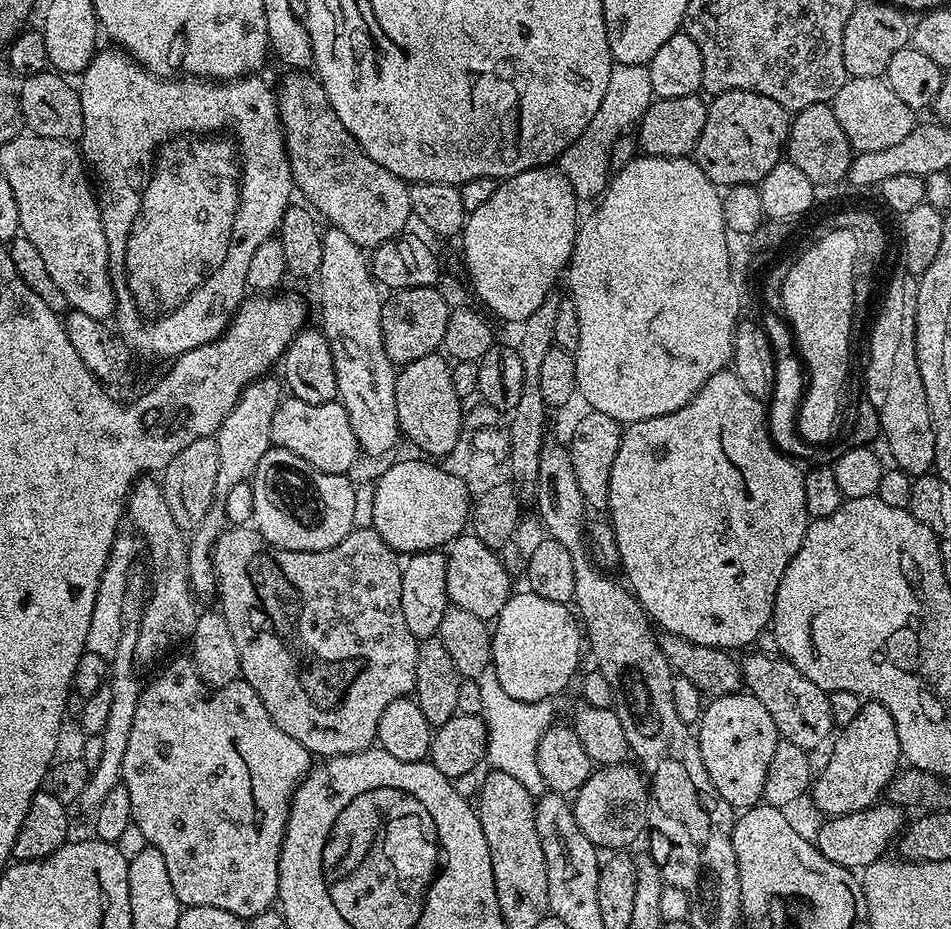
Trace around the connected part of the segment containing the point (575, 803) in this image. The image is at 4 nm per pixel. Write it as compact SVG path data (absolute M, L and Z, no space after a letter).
M635 763L600 766L575 793L571 806L582 834L586 834L586 838L590 838L597 849L624 850L627 844L637 843L635 840L639 838L640 831L648 824L650 788Z

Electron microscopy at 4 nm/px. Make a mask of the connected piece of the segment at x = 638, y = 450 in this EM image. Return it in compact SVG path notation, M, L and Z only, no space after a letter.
M731 370L713 373L686 404L670 414L636 420L621 431L618 458L614 458L614 466L610 470L607 506L607 511L612 512L610 527L616 538L618 564L619 567L624 567L624 572L628 575L627 587L640 603L640 607L655 623L657 620L661 624L660 628L665 633L681 636L692 644L735 650L734 648L740 648L743 644L751 645L763 628L769 627L778 582L782 582L786 566L790 566L794 554L798 554L810 523L806 510L804 472L796 467L797 461L785 456L772 443L765 405L758 398L754 398L754 394L746 390L746 386L742 386L736 373Z

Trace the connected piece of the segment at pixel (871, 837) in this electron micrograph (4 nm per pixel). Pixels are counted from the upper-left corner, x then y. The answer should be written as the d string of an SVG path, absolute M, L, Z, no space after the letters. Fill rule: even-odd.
M877 802L870 808L825 819L825 824L814 835L816 849L838 866L849 870L863 870L881 859L891 844L893 847L906 824L903 815L905 813L891 802Z

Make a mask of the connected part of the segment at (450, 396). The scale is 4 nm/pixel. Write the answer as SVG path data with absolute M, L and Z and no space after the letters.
M431 354L424 357L418 358L416 361L411 361L410 363L403 365L396 373L396 400L397 400L397 422L399 424L399 431L403 433L406 437L408 435L408 440L416 448L421 448L423 455L428 458L436 458L432 456L448 456L456 448L456 443L461 442L462 434L460 438L460 428L465 427L465 409L462 407L460 409L460 404L462 404L462 398L454 390L454 382L452 381L452 369L450 367L449 361L445 359L443 355L440 354Z

